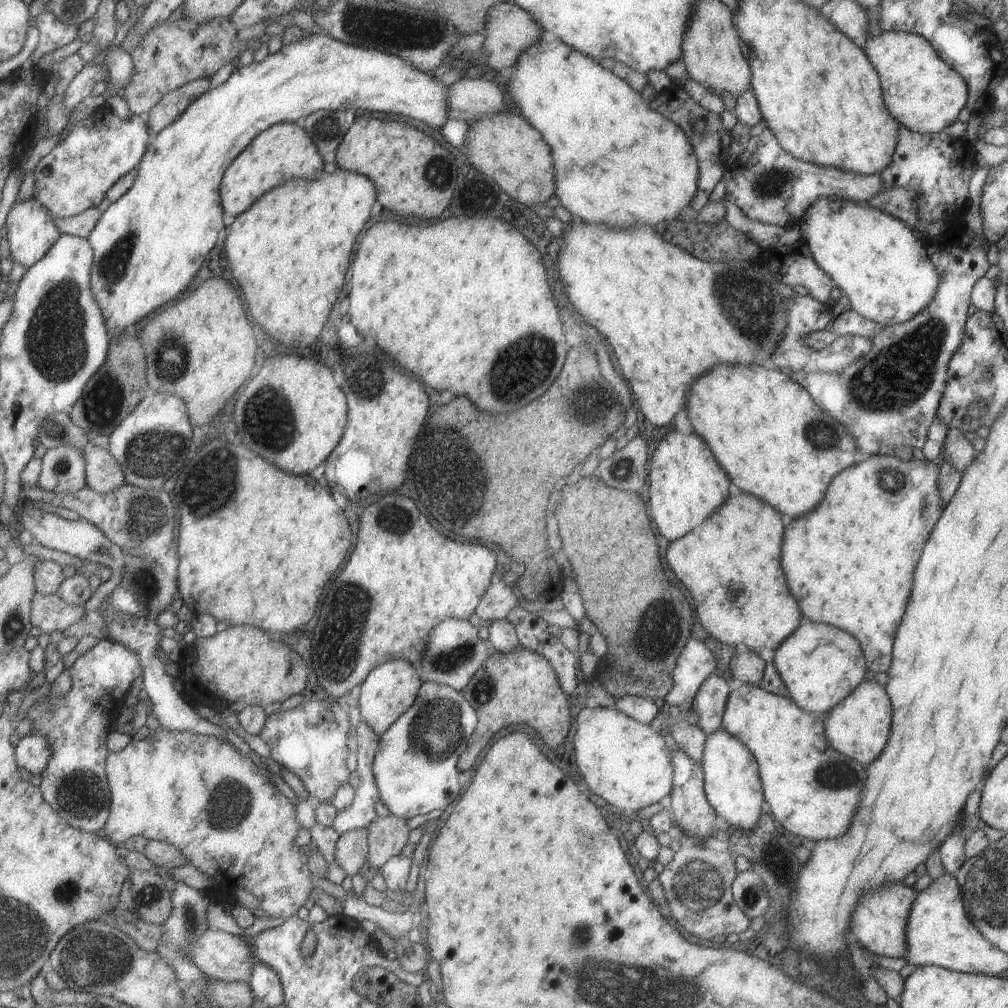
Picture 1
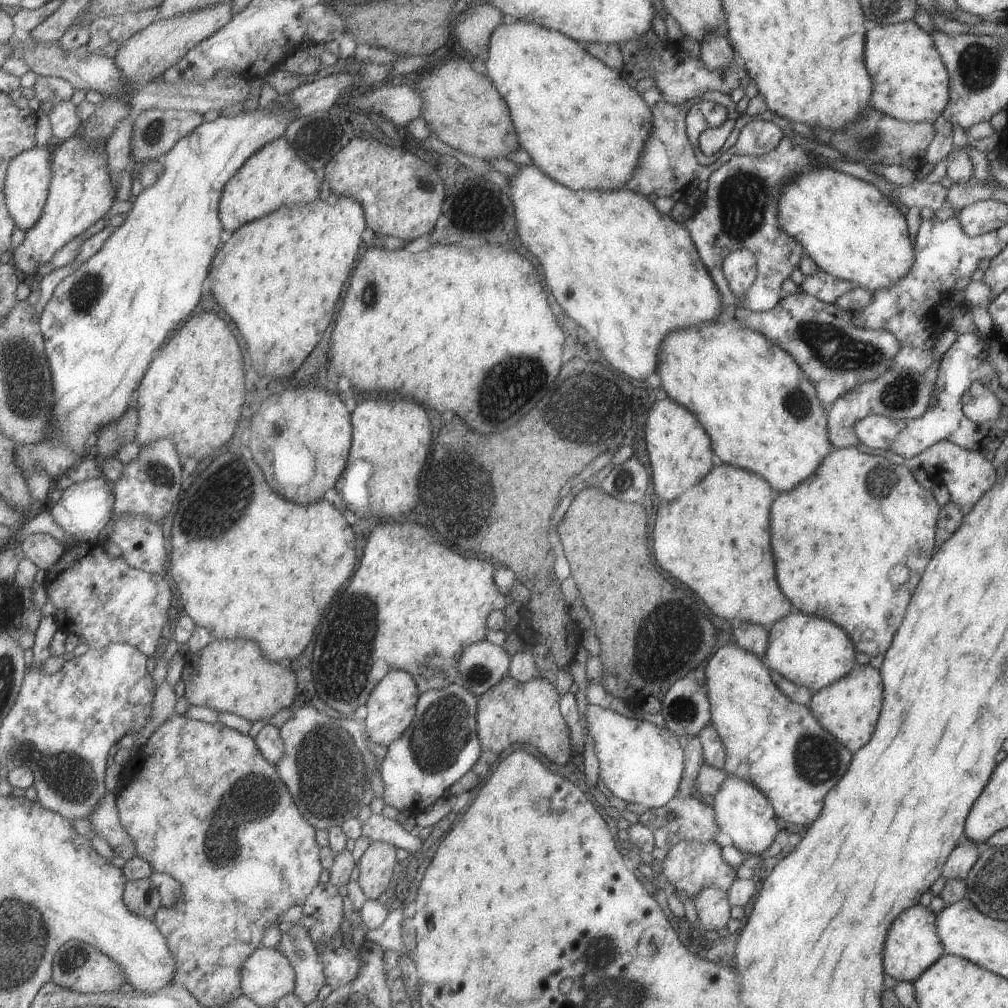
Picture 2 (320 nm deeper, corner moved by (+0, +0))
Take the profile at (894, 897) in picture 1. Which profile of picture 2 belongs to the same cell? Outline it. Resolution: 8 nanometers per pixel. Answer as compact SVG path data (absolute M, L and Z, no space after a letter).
M922 905L906 908L893 920L883 945L882 961L884 973L896 981L912 983L926 968L945 954L935 926L936 914Z

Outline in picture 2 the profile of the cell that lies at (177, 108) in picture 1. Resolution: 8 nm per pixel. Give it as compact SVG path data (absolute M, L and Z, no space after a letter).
M153 108L144 110L134 118L132 134L132 158L135 162L162 160L173 150L173 147L188 134L191 134L198 126L203 124L203 116L197 111L178 111L175 109L163 110Z

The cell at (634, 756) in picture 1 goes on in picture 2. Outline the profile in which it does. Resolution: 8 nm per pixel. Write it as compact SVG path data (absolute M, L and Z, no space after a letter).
M586 706L584 732L593 739L598 776L612 796L623 802L641 804L645 809L663 806L676 796L684 767L684 752L667 727L650 721L627 718L599 706Z

